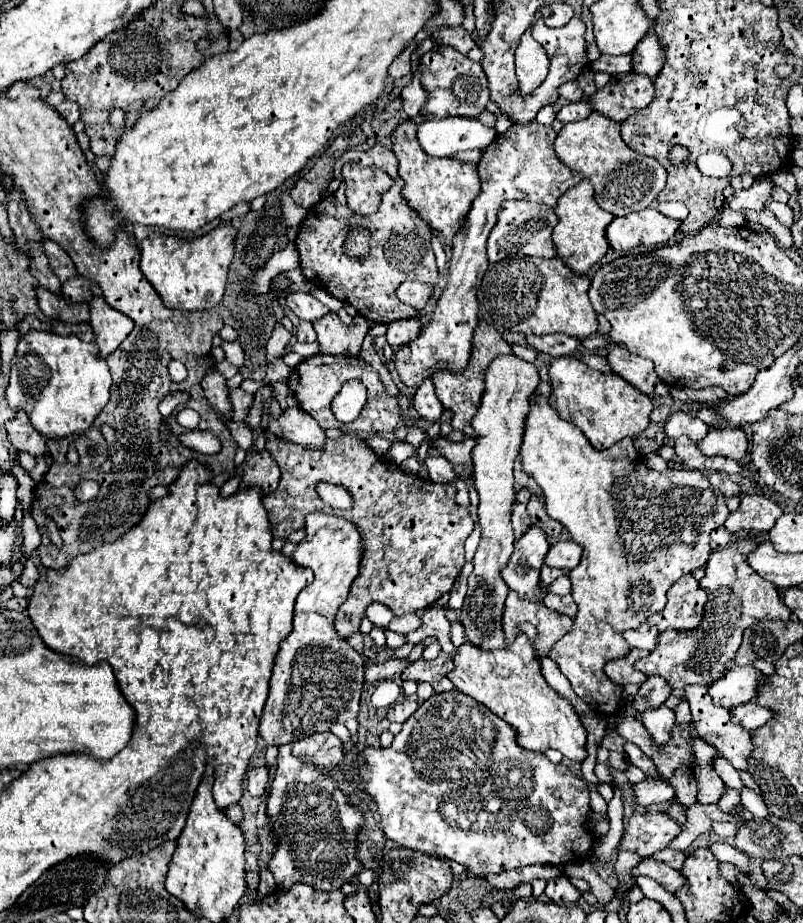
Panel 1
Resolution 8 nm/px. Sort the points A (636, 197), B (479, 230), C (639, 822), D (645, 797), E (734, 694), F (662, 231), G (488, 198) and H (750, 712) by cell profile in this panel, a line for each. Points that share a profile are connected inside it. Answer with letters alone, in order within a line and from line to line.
A
B G
C
D
E
F
H

